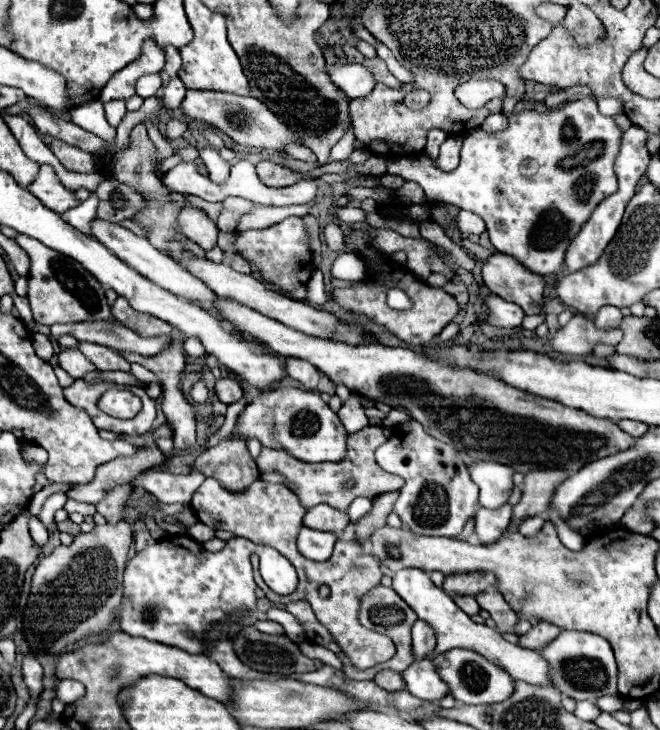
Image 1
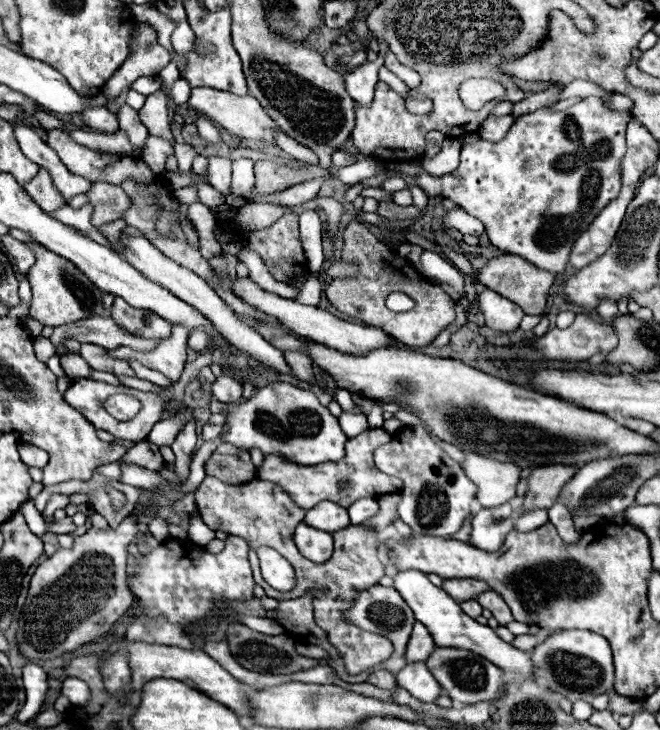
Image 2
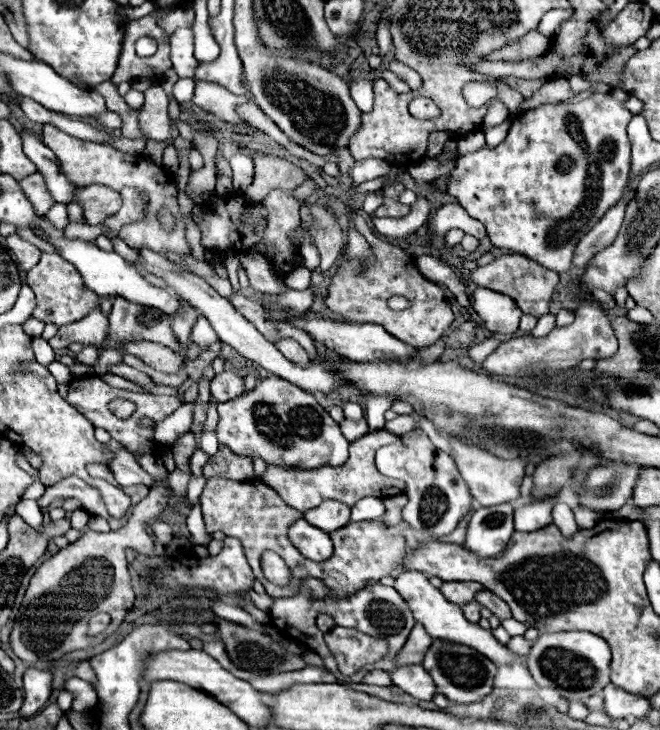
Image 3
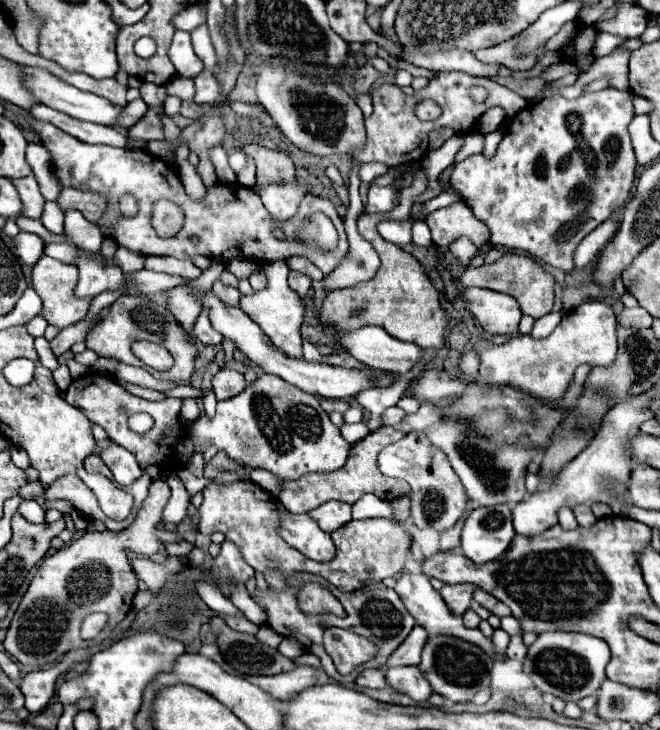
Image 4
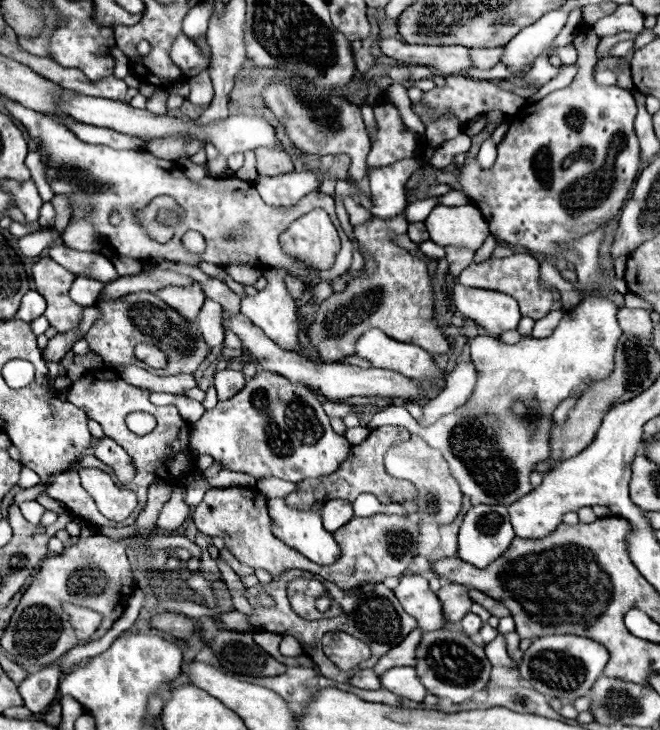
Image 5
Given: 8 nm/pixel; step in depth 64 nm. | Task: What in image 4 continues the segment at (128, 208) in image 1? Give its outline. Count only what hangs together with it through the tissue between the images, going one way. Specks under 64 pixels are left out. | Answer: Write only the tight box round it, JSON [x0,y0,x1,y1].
[56,190,106,222]

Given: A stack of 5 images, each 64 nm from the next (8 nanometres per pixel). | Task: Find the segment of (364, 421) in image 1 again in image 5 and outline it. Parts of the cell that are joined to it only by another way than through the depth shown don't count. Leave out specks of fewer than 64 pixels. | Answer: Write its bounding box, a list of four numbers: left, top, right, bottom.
[344,426,370,446]

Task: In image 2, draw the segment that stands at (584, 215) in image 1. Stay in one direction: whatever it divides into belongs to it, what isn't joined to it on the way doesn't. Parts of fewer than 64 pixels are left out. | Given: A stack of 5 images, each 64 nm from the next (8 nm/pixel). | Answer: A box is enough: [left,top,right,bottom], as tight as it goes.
[388,96,630,274]

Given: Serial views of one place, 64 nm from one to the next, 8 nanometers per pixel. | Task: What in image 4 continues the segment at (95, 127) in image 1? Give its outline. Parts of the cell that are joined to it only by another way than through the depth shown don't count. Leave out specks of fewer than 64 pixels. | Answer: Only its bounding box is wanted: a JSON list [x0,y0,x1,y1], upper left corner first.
[118,98,148,126]

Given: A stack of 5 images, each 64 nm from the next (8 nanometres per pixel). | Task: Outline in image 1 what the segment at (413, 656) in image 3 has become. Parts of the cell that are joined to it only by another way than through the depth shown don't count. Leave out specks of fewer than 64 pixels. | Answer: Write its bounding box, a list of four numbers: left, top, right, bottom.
[412,620,436,658]

